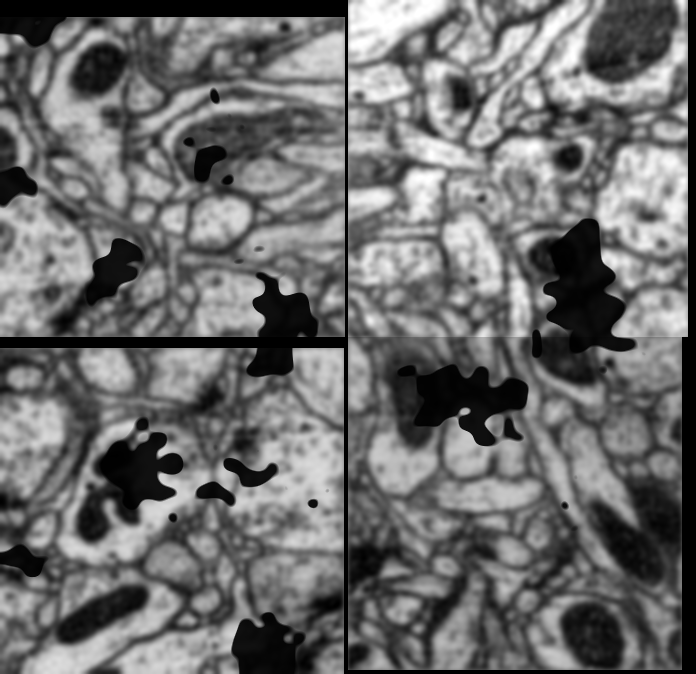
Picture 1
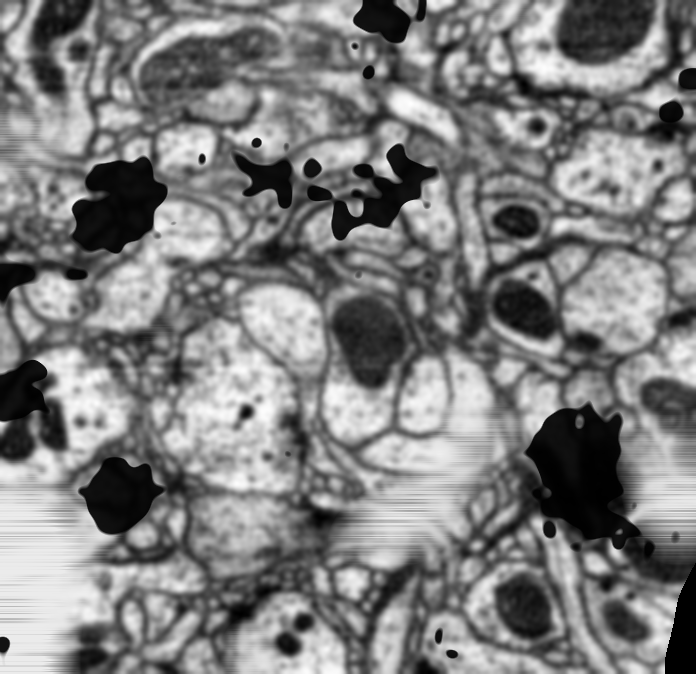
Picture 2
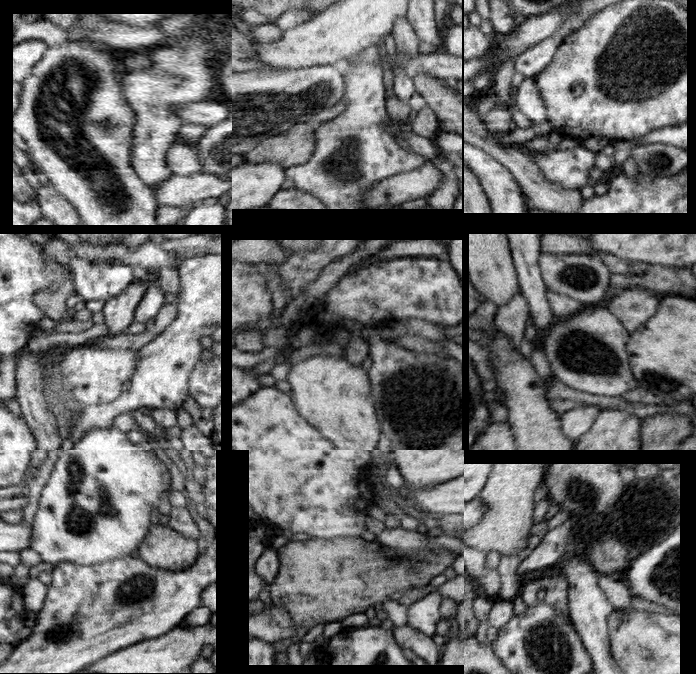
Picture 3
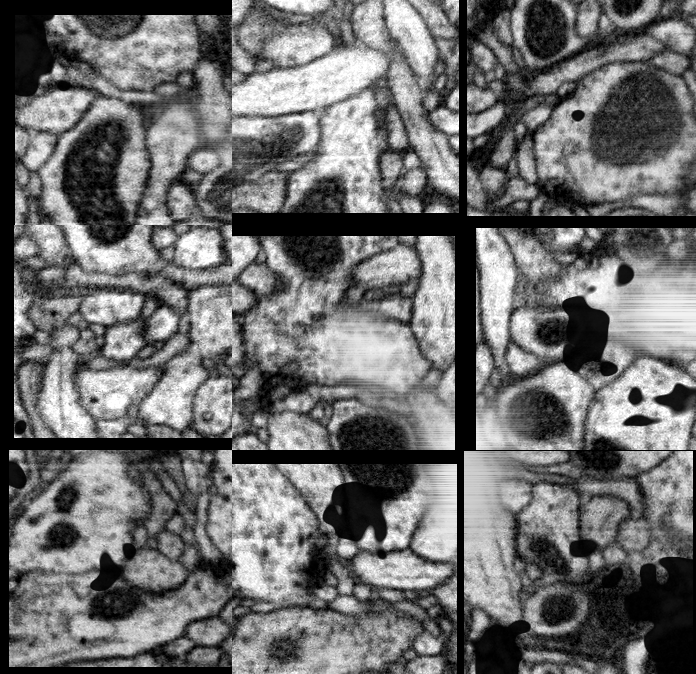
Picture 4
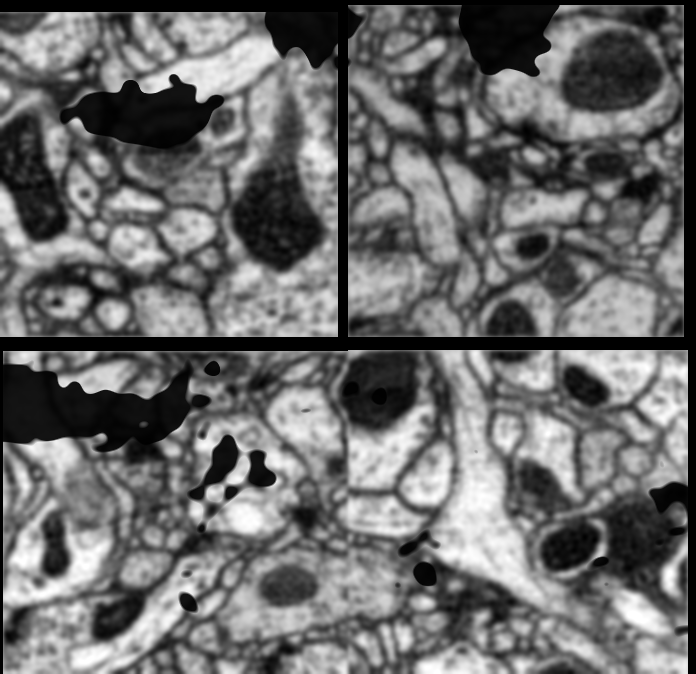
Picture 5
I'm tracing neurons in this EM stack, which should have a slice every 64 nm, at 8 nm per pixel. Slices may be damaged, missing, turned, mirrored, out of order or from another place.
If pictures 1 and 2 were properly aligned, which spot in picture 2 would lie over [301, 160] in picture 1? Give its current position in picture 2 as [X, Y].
[265, 86]

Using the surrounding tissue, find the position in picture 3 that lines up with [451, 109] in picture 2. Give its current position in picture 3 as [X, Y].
[488, 150]

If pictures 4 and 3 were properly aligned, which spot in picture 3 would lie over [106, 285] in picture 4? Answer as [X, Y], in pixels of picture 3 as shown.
[99, 260]

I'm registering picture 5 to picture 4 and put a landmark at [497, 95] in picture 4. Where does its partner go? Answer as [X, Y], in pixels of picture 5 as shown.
[428, 29]

